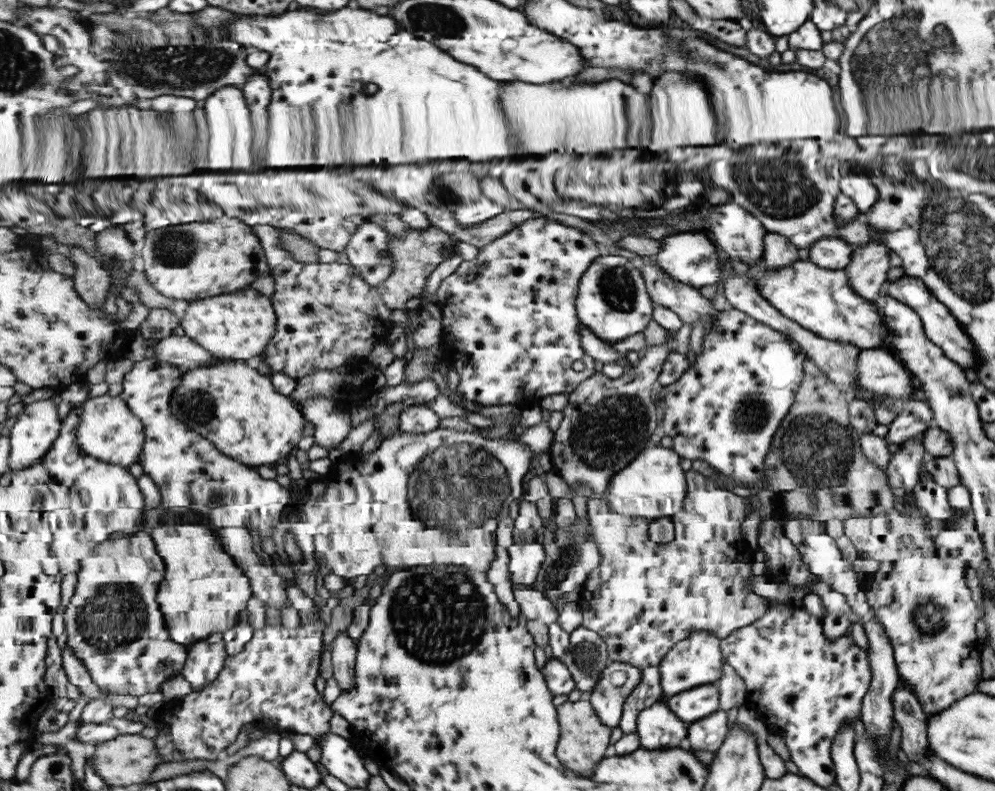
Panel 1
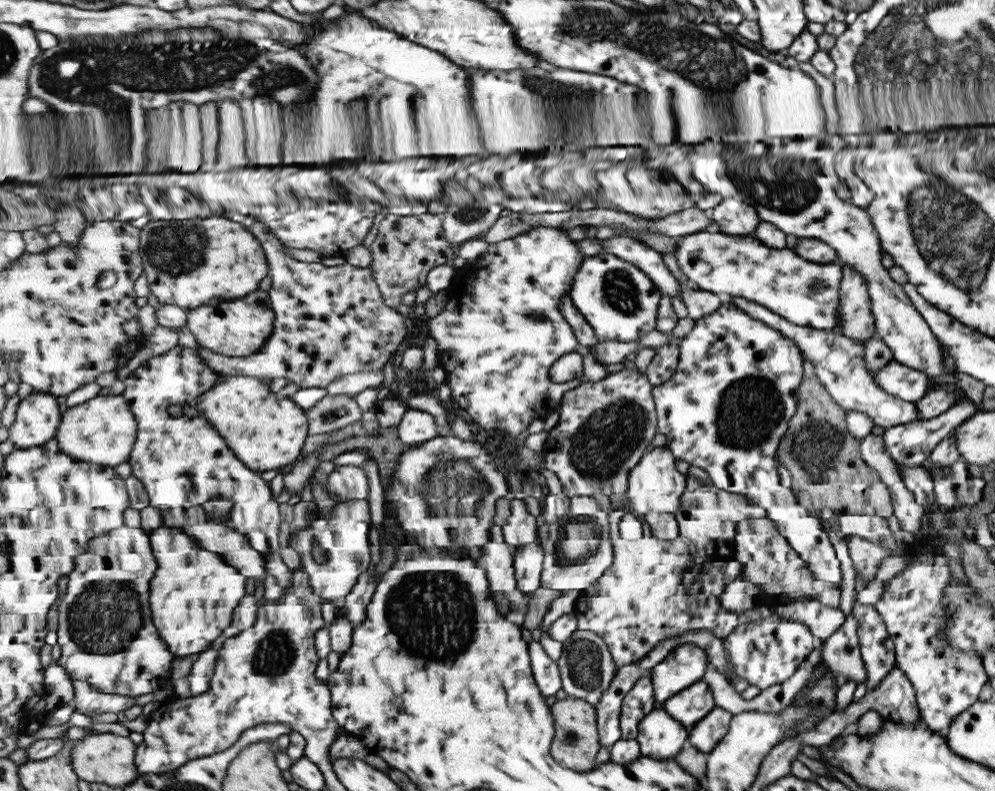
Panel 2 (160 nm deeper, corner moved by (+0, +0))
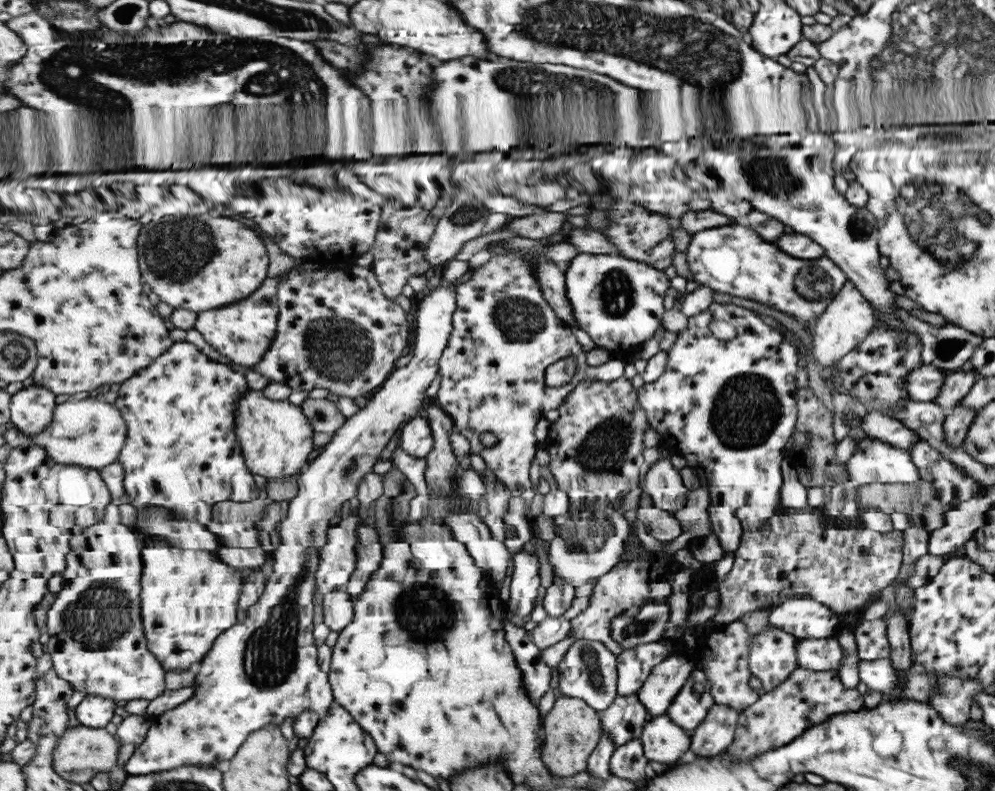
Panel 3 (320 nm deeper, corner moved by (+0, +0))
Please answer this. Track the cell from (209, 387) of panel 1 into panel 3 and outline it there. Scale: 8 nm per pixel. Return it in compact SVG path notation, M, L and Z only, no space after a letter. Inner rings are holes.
M248 390L238 402L236 431L241 442L243 455L253 474L267 479L289 478L301 472L315 450L313 425L300 406L291 401L273 400L263 390Z

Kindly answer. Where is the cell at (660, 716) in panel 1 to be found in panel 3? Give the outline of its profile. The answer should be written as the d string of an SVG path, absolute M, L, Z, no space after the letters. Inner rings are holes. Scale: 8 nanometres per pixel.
M666 715L648 718L640 739L647 761L671 764L688 756L689 733L677 728Z

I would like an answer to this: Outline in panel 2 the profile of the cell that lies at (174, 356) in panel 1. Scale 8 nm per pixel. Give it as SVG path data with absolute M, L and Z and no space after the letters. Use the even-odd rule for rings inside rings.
M233 214L231 218L249 226L249 230L257 234L256 238L261 238L261 245L268 254L271 266L269 276L272 279L269 290L270 302L273 311L276 312L276 326L264 348L248 357L228 357L209 348L200 347L196 353L201 355L213 370L224 377L253 376L269 378L271 381L277 378L290 378L298 388L304 389L327 388L342 376L385 368L385 364L405 342L407 324L405 324L405 316L385 302L371 267L356 267L347 262L343 265L327 267L320 262L307 263L295 260L265 223L243 214Z

